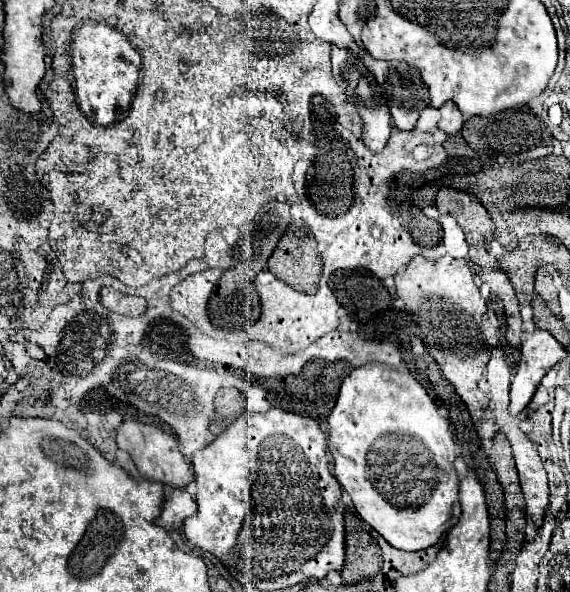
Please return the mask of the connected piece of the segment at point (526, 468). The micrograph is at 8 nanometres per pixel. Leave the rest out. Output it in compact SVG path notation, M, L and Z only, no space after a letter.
M499 424L499 428L507 436L515 456L519 484L525 498L525 514L529 520L533 520L535 526L539 526L549 506L549 488L543 462L533 442L519 430L517 424Z

